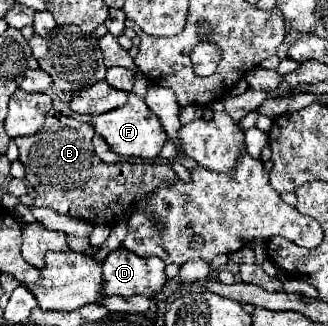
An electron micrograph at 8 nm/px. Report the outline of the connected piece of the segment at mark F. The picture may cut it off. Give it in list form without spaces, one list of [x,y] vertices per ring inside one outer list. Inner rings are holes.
[[[134,93],[128,95],[128,101],[124,107],[118,107],[116,111],[108,111],[104,115],[96,115],[92,119],[94,119],[92,125],[94,125],[96,133],[100,133],[106,139],[106,143],[110,145],[110,149],[122,157],[156,159],[166,143],[166,133],[162,129],[160,119],[156,117],[156,113],[152,113],[148,109],[144,99]]]

